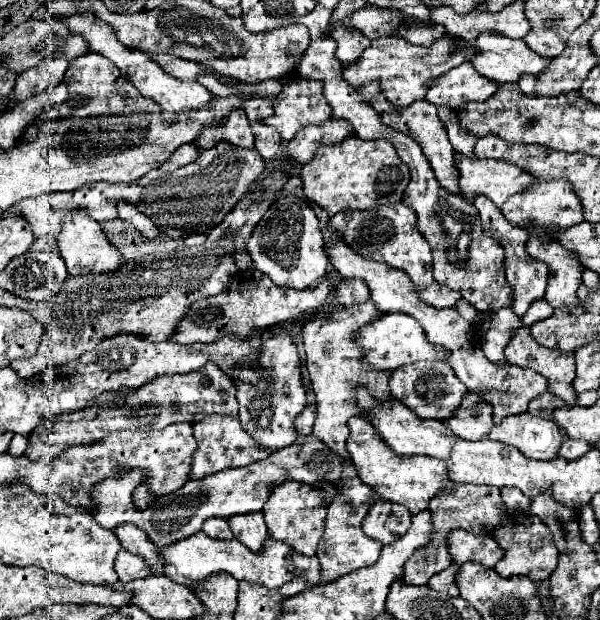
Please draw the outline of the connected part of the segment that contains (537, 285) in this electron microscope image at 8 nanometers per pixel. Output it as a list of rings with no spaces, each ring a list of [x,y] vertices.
[[[478,196],[476,204],[474,204],[480,212],[482,218],[482,228],[486,234],[498,238],[498,242],[504,246],[506,250],[506,280],[512,288],[512,310],[518,318],[522,318],[526,314],[526,310],[530,308],[530,304],[534,300],[544,298],[546,292],[546,280],[548,280],[548,266],[542,264],[540,260],[532,260],[532,256],[526,252],[526,244],[528,244],[528,232],[522,228],[514,228],[504,214],[486,198],[486,196]]]

